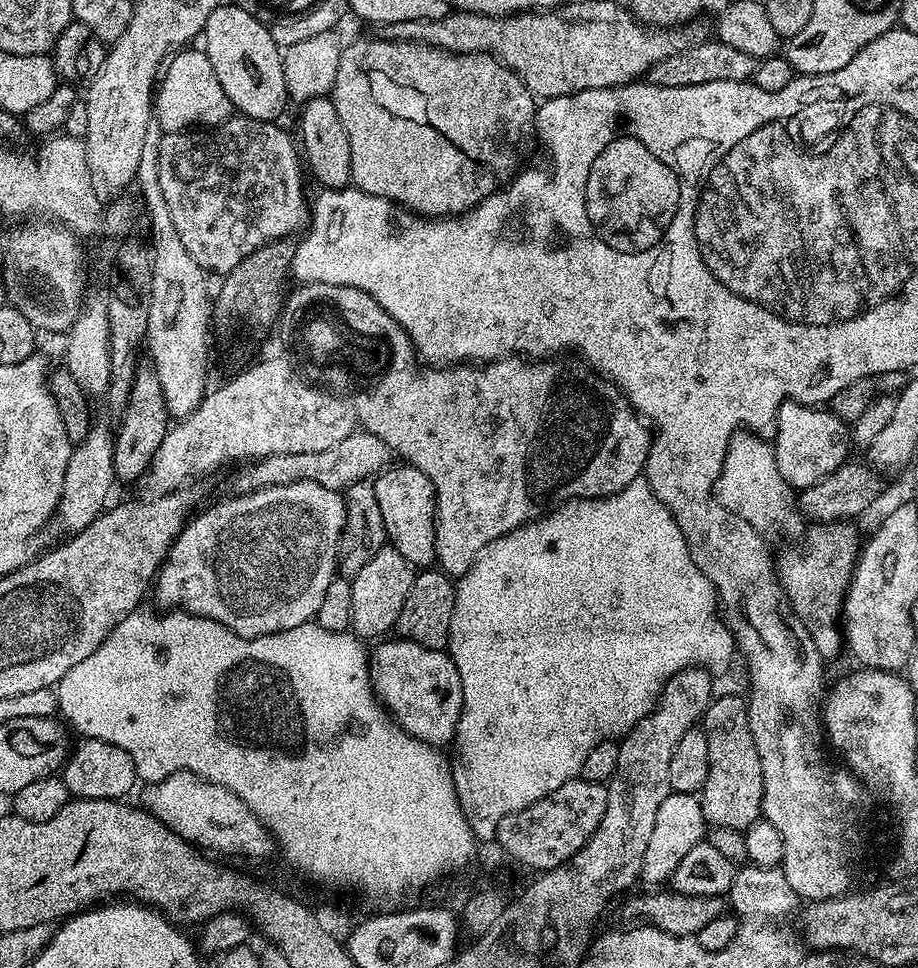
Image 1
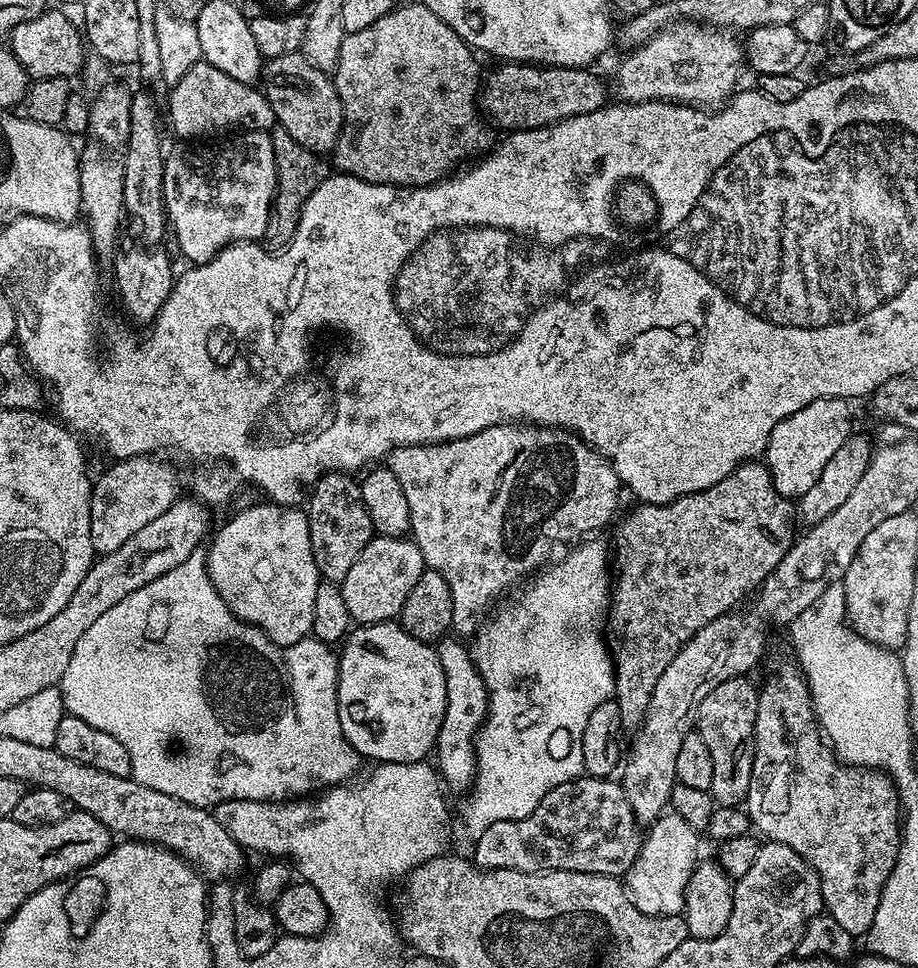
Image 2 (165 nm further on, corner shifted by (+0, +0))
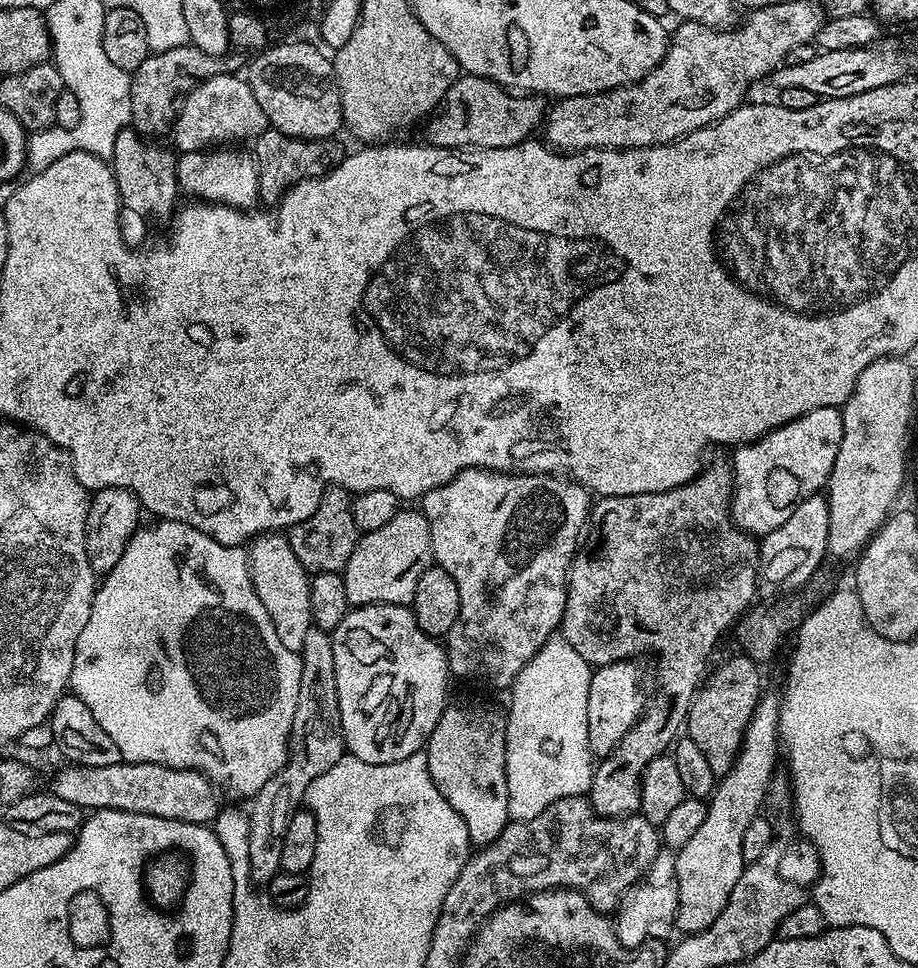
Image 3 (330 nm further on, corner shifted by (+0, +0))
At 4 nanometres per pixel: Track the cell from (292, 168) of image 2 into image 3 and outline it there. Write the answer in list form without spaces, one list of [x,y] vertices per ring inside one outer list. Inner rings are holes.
[[[268,127],[261,136],[256,137],[250,151],[256,160],[258,170],[258,186],[260,187],[260,200],[276,206],[284,198],[284,193],[289,192],[295,184],[303,180],[319,180],[333,172],[344,161],[346,149],[339,144],[339,139],[307,140],[294,138],[290,134],[282,134],[282,130]]]

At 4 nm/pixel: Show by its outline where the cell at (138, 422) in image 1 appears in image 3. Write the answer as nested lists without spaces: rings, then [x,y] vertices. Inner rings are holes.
[[[131,126],[121,129],[114,141],[110,167],[120,195],[120,233],[129,246],[143,245],[149,239],[148,220],[157,216],[167,221],[178,208],[177,153],[171,147],[163,148],[160,144],[163,143],[141,136]]]

